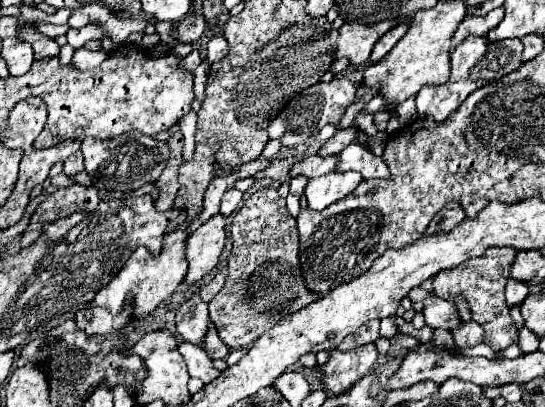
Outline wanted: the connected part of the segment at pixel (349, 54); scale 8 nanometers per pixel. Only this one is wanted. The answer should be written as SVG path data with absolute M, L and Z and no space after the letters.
M403 18L397 20L383 20L375 26L341 26L335 58L347 58L349 66L363 66L369 60L373 44L395 24L400 24Z

